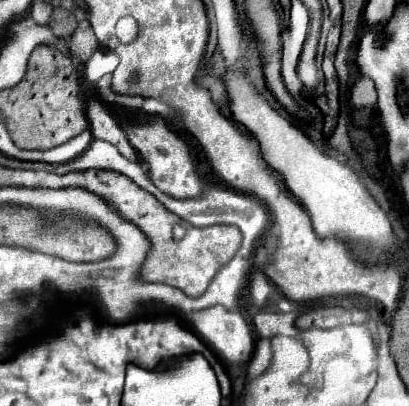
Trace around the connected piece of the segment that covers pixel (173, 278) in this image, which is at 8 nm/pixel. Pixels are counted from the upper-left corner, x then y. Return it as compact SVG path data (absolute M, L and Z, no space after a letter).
M210 225L206 229L186 229L186 235L176 243L174 239L156 239L152 243L152 251L140 271L144 281L166 283L190 297L202 295L214 275L224 267L240 249L242 233L234 225Z

